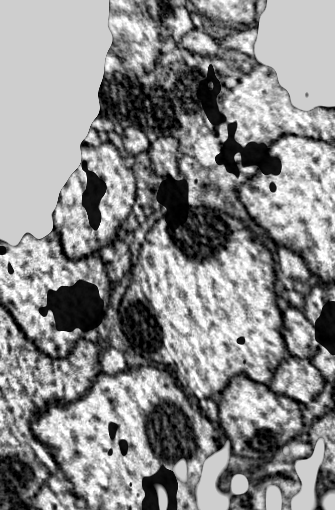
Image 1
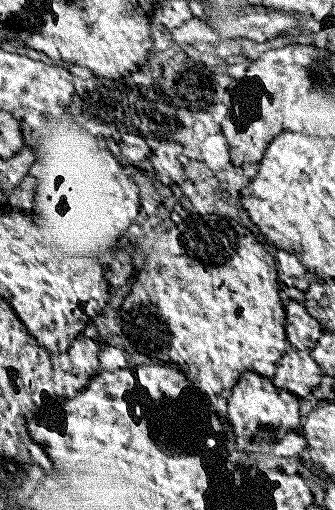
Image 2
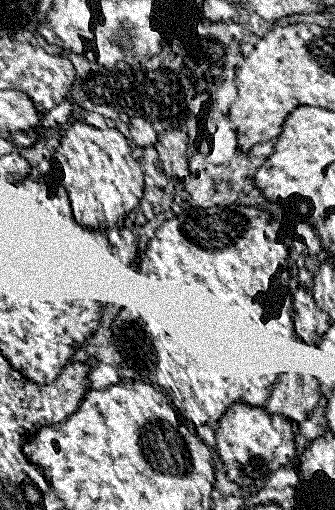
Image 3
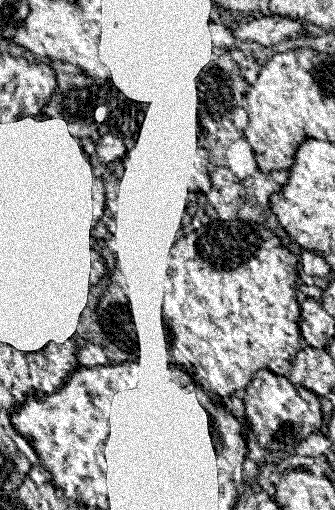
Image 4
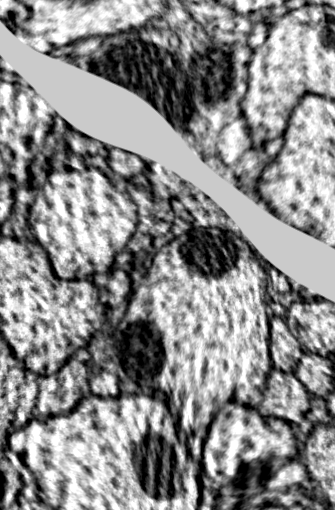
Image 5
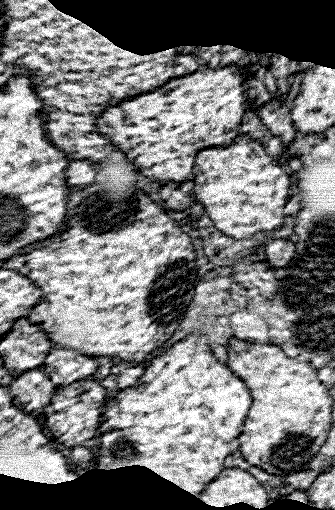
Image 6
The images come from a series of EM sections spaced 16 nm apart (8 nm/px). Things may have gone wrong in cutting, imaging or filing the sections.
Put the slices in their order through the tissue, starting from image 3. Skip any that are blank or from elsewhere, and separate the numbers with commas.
3, 1, 4, 2, 6, 5

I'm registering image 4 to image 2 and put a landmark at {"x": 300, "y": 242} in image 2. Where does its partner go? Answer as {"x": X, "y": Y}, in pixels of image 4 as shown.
{"x": 330, "y": 244}

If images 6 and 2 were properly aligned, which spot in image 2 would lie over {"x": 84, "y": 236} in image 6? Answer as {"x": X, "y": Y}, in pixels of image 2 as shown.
{"x": 177, "y": 345}

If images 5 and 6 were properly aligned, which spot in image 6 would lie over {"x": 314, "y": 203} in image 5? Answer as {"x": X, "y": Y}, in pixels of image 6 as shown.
{"x": 163, "y": 383}

